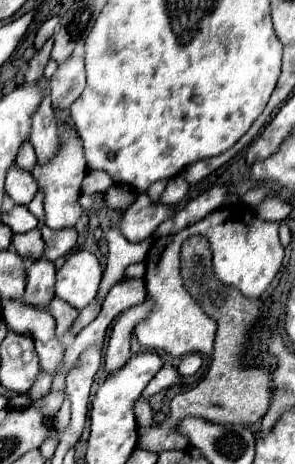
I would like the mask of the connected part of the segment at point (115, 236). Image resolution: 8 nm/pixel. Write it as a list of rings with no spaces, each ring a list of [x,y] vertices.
[[[103,208],[99,214],[99,222],[101,222],[101,228],[105,232],[105,238],[109,242],[109,256],[107,256],[107,266],[105,266],[105,272],[103,272],[103,280],[101,280],[101,286],[99,286],[99,294],[97,298],[103,300],[107,296],[107,292],[111,290],[111,286],[115,282],[119,282],[123,278],[123,270],[129,266],[129,264],[137,264],[137,262],[143,262],[153,240],[147,238],[139,244],[131,244],[127,242],[117,228],[111,228],[109,226],[109,220],[107,220],[107,210]]]

